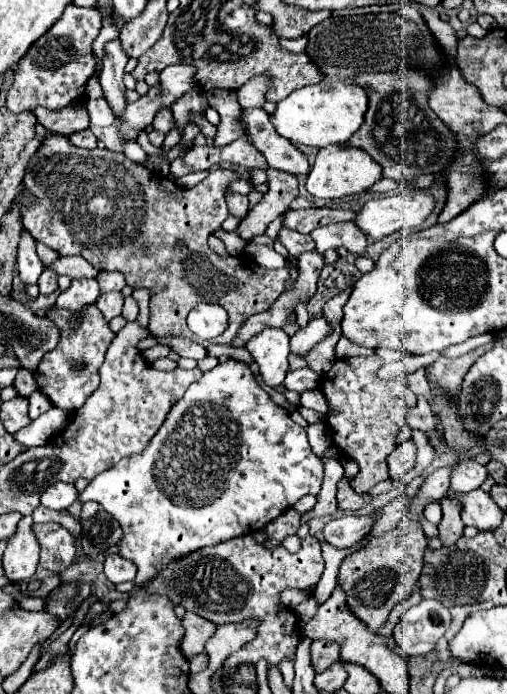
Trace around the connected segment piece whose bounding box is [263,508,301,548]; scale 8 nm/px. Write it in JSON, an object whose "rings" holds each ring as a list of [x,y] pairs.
{"rings":[[[295,508],[285,510],[285,514],[281,514],[279,518],[275,518],[273,522],[269,522],[269,526],[263,528],[263,532],[267,534],[265,538],[265,548],[275,548],[277,544],[281,544],[287,536],[297,534],[301,526],[301,514]]]}

